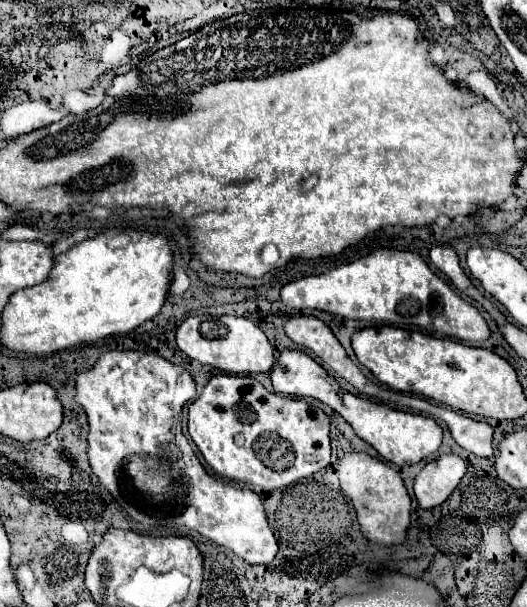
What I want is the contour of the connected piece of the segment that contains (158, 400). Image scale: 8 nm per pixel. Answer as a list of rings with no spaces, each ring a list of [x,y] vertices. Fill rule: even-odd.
[[[117,350],[115,352],[105,352],[105,354],[99,356],[97,364],[91,370],[77,374],[77,396],[75,396],[75,400],[85,408],[87,416],[89,416],[89,436],[87,436],[87,440],[89,440],[89,454],[87,456],[89,456],[91,468],[97,474],[99,482],[117,498],[117,502],[127,510],[127,514],[133,520],[137,520],[137,522],[141,522],[145,526],[187,526],[187,528],[199,532],[201,536],[213,540],[215,544],[233,550],[237,556],[241,556],[249,564],[263,564],[263,566],[267,566],[267,564],[271,564],[275,560],[275,556],[279,552],[279,544],[277,544],[277,540],[275,540],[275,536],[273,536],[273,532],[269,528],[267,512],[265,512],[265,504],[263,504],[261,496],[257,492],[253,492],[251,488],[231,486],[231,484],[227,484],[227,482],[207,474],[207,470],[201,466],[201,462],[195,456],[195,452],[191,450],[189,440],[181,432],[181,410],[183,410],[183,406],[187,402],[195,400],[195,382],[193,382],[191,374],[185,368],[175,366],[175,364],[167,362],[165,358],[161,358],[157,354],[149,354],[149,352],[129,352],[129,350],[125,350],[125,352],[117,352]]]

